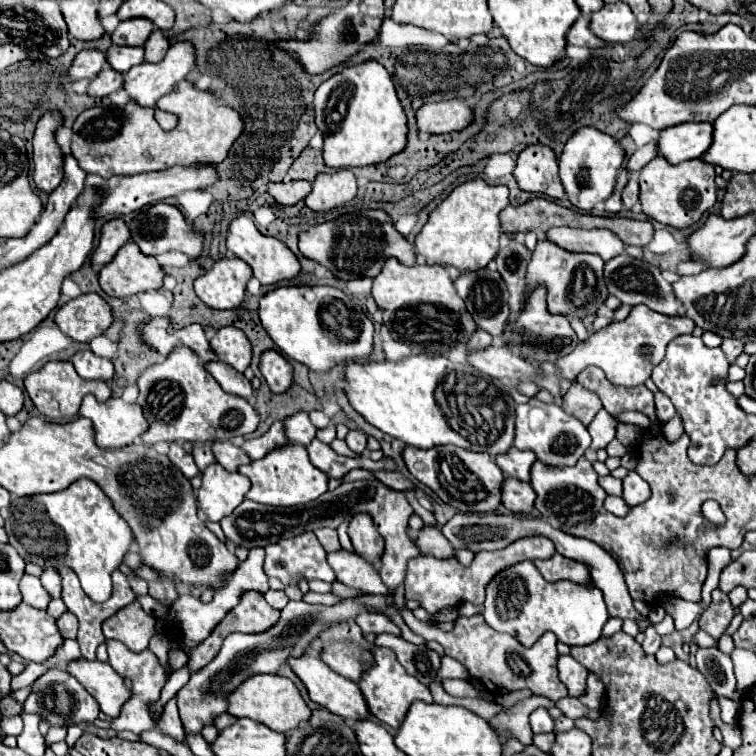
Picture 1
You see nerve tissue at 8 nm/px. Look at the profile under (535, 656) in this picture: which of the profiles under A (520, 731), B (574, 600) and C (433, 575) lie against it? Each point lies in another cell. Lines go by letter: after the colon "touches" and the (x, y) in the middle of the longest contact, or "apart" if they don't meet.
A: touches (544, 695)
B: touches (514, 636)
C: touches (404, 593)

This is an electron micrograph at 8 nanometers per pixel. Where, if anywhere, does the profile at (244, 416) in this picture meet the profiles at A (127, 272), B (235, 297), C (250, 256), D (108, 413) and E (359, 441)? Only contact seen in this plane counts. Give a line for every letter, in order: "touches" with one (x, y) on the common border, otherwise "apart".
A: apart
B: apart
C: apart
D: touches (145, 418)
E: apart

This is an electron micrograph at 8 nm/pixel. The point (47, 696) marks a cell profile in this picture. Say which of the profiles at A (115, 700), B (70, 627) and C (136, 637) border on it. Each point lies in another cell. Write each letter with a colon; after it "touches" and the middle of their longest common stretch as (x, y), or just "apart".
A: touches (84, 688)
B: apart
C: apart

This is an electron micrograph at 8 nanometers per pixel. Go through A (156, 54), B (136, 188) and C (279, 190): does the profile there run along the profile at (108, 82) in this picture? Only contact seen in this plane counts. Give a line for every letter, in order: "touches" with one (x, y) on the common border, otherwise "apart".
A: apart
B: apart
C: apart

